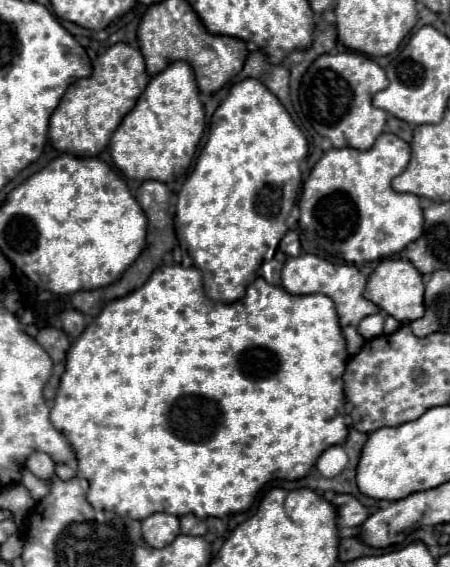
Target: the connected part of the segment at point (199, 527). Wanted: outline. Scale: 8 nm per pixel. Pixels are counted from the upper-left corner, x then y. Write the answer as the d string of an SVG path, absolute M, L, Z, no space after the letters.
M193 514L181 516L181 534L189 534L189 536L205 536L207 534L207 524L203 520L199 520Z

